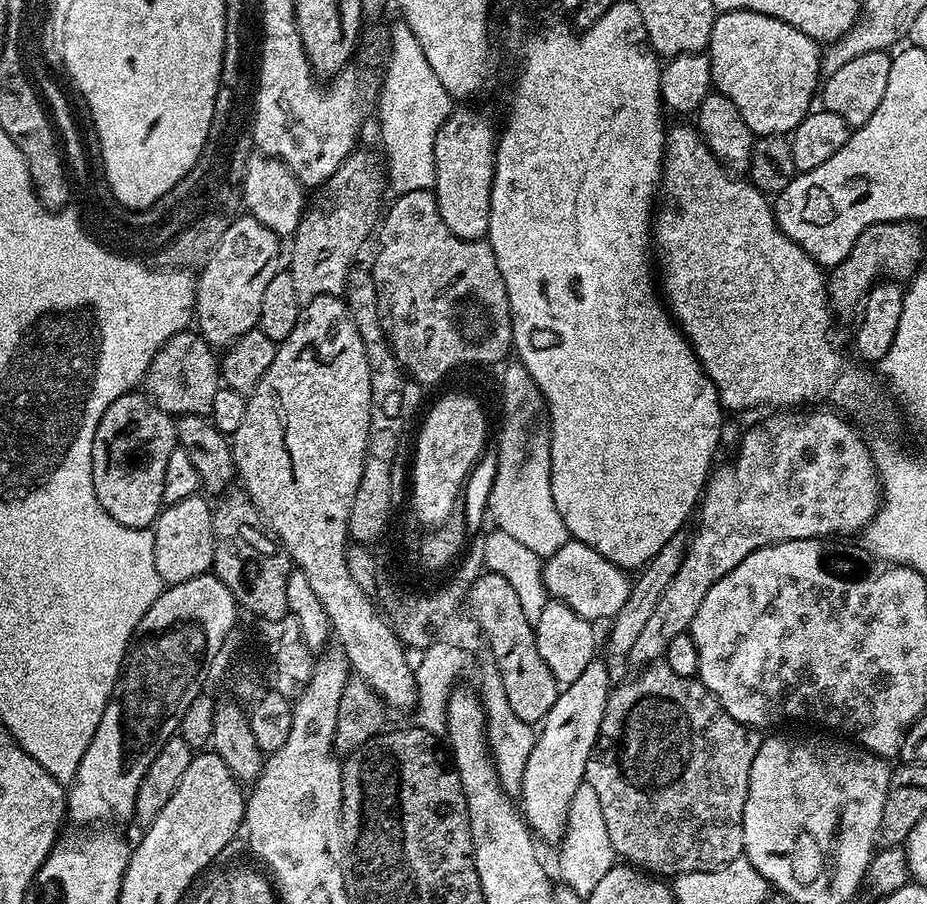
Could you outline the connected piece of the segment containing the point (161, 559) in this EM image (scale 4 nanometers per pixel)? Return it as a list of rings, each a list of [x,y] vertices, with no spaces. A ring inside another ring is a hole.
[[[200,494],[190,498],[182,498],[182,502],[174,502],[161,508],[160,515],[156,518],[156,523],[152,528],[154,534],[154,566],[165,585],[190,582],[190,578],[198,578],[211,569],[212,559],[214,558],[213,505],[211,503],[207,504],[203,498],[205,499]]]

